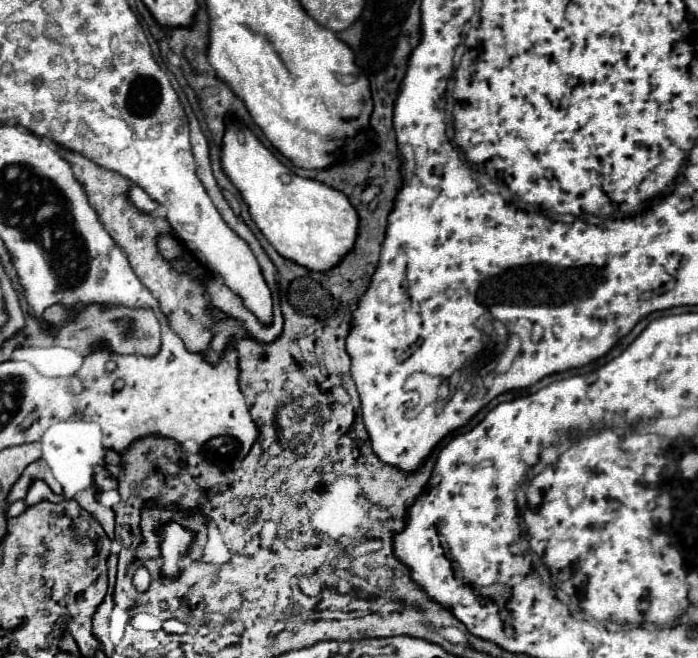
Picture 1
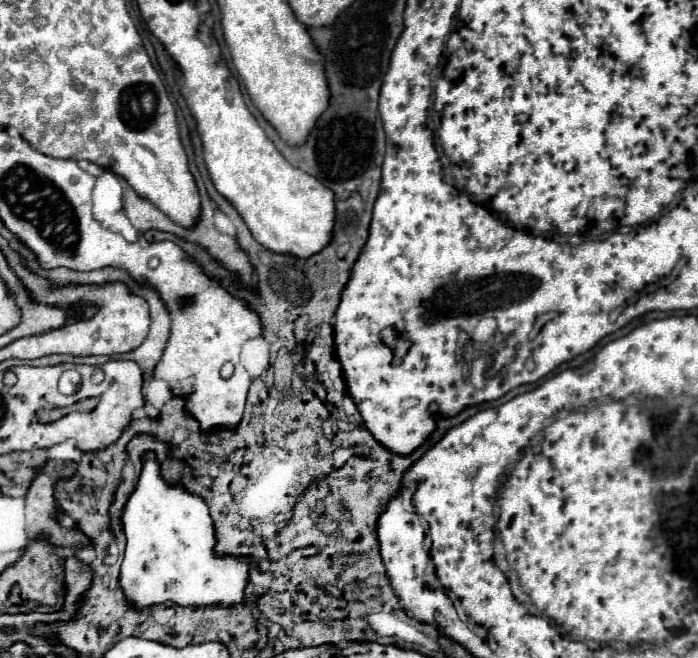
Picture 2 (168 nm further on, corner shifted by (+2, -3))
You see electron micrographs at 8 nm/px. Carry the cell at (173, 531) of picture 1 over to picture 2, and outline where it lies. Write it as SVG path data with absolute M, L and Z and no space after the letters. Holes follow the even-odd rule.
M153 452L141 454L141 474L129 494L129 500L121 514L121 524L127 540L119 588L123 590L127 602L137 610L145 610L157 604L173 602L175 606L243 606L243 590L249 578L251 558L247 556L219 556L215 554L215 526L209 514L205 500L197 494L191 494L183 484L169 484L161 478L161 466Z

